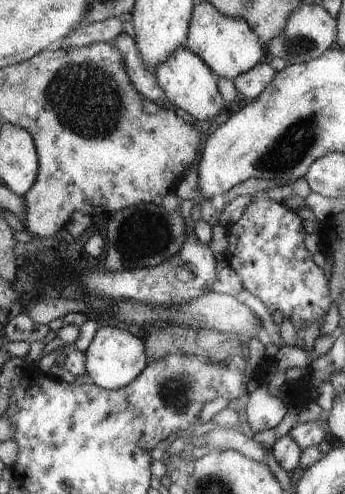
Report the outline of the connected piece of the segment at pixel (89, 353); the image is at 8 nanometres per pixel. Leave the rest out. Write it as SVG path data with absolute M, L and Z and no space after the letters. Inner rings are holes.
M107 323L101 324L84 353L88 379L105 389L126 388L134 380L138 380L138 376L150 362L142 336L134 336L123 326Z

